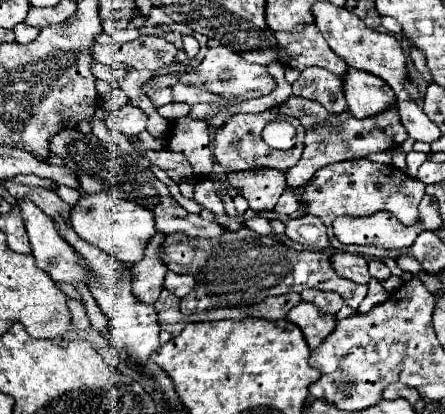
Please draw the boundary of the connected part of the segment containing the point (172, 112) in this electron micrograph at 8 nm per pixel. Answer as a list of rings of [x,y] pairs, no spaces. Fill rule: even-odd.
[[[171,102],[156,110],[165,119],[175,120],[176,118],[187,115],[191,110],[191,107],[186,103]]]

